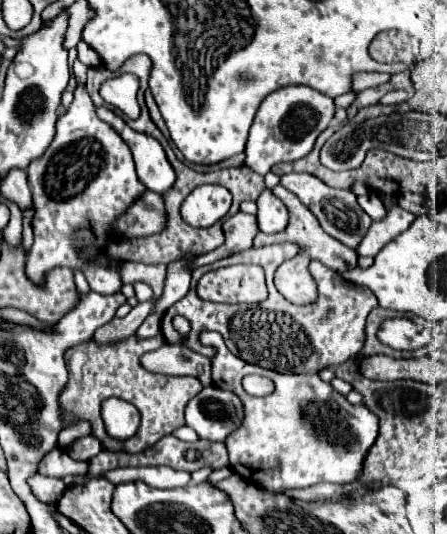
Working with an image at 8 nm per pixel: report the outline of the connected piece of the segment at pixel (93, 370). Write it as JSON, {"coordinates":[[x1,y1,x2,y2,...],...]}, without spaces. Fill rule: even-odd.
{"coordinates":[[157,334,157,336,145,338,145,340,137,340,135,336,131,336,131,338,111,344,111,346,97,346,93,340,89,340,89,342,83,342,83,346,75,346,71,350,71,352,83,350,89,360,83,364,83,382,81,384,73,378,73,374,69,374,67,390,63,390,63,408,73,410,71,412,71,414,75,414,73,422,89,420,93,424,93,436,97,436,103,442,105,450,136,454,153,446,159,438,173,434,177,428,185,426,185,406,193,396,197,396,203,390,203,386,193,376,185,376,185,380,183,380,179,376,153,374,141,366,141,356,149,350,157,350,163,344,165,344,165,338,161,334],[111,396,131,402,141,412,139,430,131,438,127,438,121,446,113,446,115,438,111,438,105,432,105,424,101,418,101,402]]}

